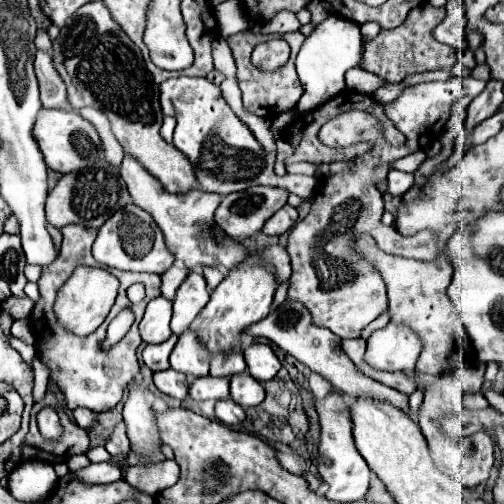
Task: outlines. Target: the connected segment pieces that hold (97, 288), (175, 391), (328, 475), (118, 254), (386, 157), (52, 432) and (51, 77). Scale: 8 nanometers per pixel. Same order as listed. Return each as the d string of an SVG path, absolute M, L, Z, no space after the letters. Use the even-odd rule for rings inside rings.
M90 266L76 268L76 272L70 276L70 280L58 292L58 300L54 304L54 312L60 320L60 324L78 336L86 336L86 334L94 332L106 320L106 316L116 300L116 288L118 288L116 276L112 276L108 270L90 268Z
M172 368L154 372L154 384L156 384L156 388L160 392L164 392L164 394L168 394L172 398L178 398L178 400L184 400L186 394L188 394L186 376L182 372L172 370Z
M328 394L324 400L316 400L316 410L320 414L322 438L320 438L320 464L318 472L322 480L330 486L326 496L334 502L356 502L366 496L370 484L370 468L358 454L352 440L352 422L348 416L346 402L338 394Z
M132 202L126 204L126 208L114 212L104 222L104 226L98 230L98 238L92 246L92 254L104 266L118 268L118 270L130 270L130 272L164 274L174 262L174 256L168 250L158 224L152 222L152 216L148 212L140 210Z
M370 150L354 160L356 170L324 180L310 214L298 222L288 236L286 250L292 260L288 298L300 300L312 312L314 324L330 328L340 338L360 338L362 328L388 308L384 280L376 278L376 268L352 248L352 240L360 234L368 234L382 252L400 256L408 252L408 242L412 242L412 237L400 236L396 228L380 222L384 204L376 184L386 178L392 160L396 160L394 152L378 154Z
M44 406L40 412L38 412L38 428L40 428L40 434L50 440L50 442L56 442L60 440L62 436L62 424L60 424L60 418L54 410L54 406Z
M38 52L34 66L36 66L38 84L40 84L40 100L44 108L70 110L68 94L66 94L64 82L60 80L60 74L52 64L52 56L48 56L46 52Z

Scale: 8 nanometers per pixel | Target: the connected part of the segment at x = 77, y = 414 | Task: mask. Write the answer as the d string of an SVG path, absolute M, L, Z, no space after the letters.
M76 408L76 410L72 412L72 416L74 416L74 420L76 420L76 424L78 424L80 428L90 428L92 422L96 420L96 414L94 414L92 410L88 410L88 408Z

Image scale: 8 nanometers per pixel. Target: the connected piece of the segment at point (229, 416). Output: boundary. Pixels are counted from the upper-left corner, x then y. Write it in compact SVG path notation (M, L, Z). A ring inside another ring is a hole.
M218 400L216 402L216 418L228 426L234 426L234 424L240 424L246 414L242 410L242 406L238 406L234 400Z

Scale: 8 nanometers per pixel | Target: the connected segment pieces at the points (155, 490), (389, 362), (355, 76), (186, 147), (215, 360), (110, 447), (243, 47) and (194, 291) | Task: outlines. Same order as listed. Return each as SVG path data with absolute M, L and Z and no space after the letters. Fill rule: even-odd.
M164 460L150 468L130 466L126 474L126 482L130 486L140 488L146 494L160 494L162 490L174 486L178 482L178 476L180 476L178 464L174 460Z
M388 324L376 330L366 348L366 362L376 370L396 372L414 370L414 364L422 352L420 338L406 324Z
M354 68L354 70L348 70L346 72L346 86L350 90L362 92L362 94L374 94L384 84L386 82L380 76L372 74L372 72L366 72L362 68Z
M170 78L160 84L160 105L164 116L176 118L174 146L188 156L206 192L226 196L260 184L278 186L274 154L268 154L256 142L250 128L232 112L216 84L206 78Z
M216 352L210 360L210 376L232 376L246 370L242 352Z
M120 422L114 430L114 434L108 438L106 442L106 450L112 454L112 456L122 456L122 454L128 454L130 452L130 442L126 438L126 428L124 428L124 422Z
M240 32L240 34L234 34L228 38L230 42L230 48L232 48L232 54L234 54L234 60L236 60L236 78L240 76L240 90L242 90L242 102L244 102L244 108L260 118L266 118L266 120L274 120L280 112L286 112L288 108L294 108L300 100L300 96L304 94L304 88L300 84L300 78L296 74L296 68L294 68L294 60L296 60L296 54L300 50L300 46L304 44L304 36L302 32L290 32L290 34L268 34L268 36L254 36L250 32ZM262 38L284 38L288 40L290 48L292 48L292 54L290 54L290 60L286 62L286 66L282 66L280 70L276 72L260 72L258 68L254 68L250 64L250 52L252 48L262 42Z
M190 272L186 276L186 280L180 284L180 288L176 290L174 314L172 314L172 322L170 322L172 332L182 334L184 330L188 330L190 324L194 322L194 318L198 316L198 312L206 306L208 298L210 296L206 292L204 276L198 272Z

